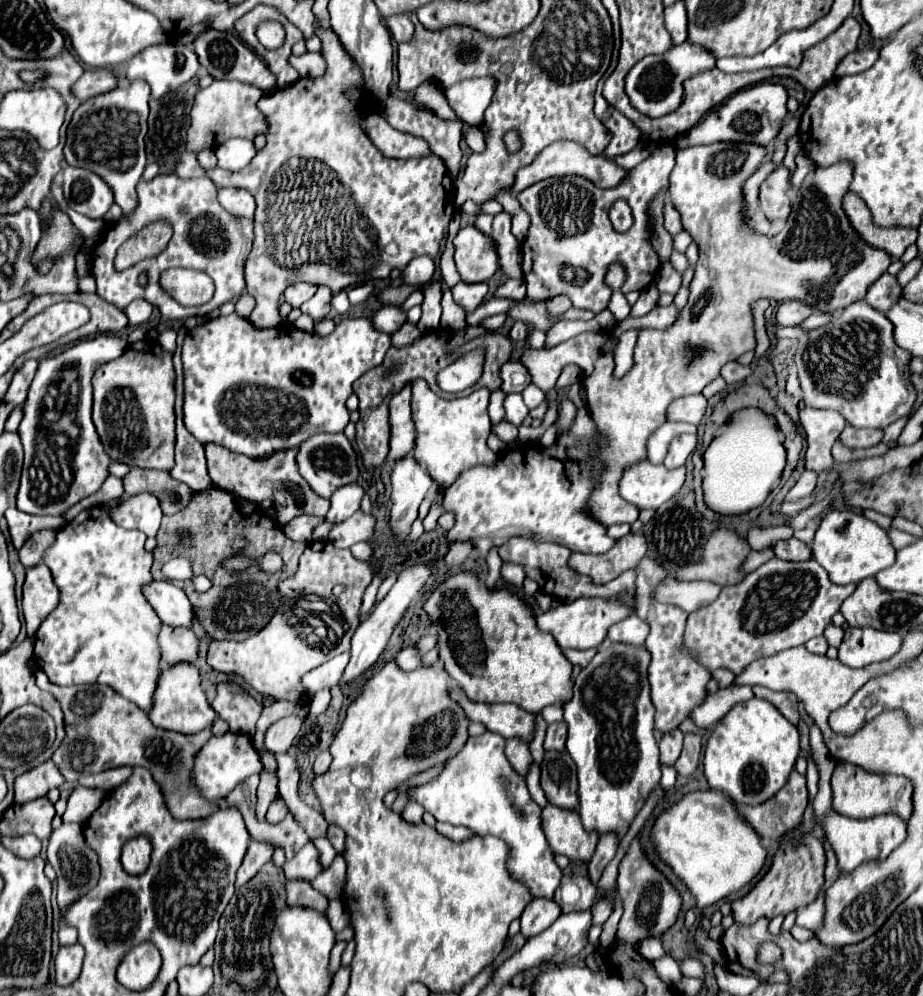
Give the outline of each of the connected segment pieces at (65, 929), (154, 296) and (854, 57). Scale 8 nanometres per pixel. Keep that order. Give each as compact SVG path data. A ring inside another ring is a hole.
M60 926L60 932L58 932L58 940L60 940L60 946L68 946L68 944L74 944L76 942L76 930L72 926Z
M158 174L152 182L140 182L138 184L138 206L132 214L122 214L116 222L106 224L106 230L102 232L100 244L94 248L96 256L92 256L90 274L96 280L96 294L104 300L110 300L112 304L118 304L118 308L126 308L132 300L144 298L152 306L158 306L164 320L184 320L190 316L204 316L212 312L214 308L222 306L224 302L236 300L244 290L244 262L252 248L252 220L238 218L228 214L216 200L216 186L208 178L192 178L182 180L174 174ZM154 220L168 220L174 228L174 234L170 238L170 244L160 256L146 258L126 270L114 268L114 256L116 248L134 232L138 232L142 226ZM170 266L180 268L192 268L206 272L214 284L216 292L214 298L208 304L202 306L180 306L172 296L164 294L160 288L160 272L164 272ZM148 270L148 286L138 286L138 274Z
M876 48L854 50L838 64L834 76L840 78L840 76L848 76L848 74L860 74L860 72L868 70L876 60L878 60L878 50Z

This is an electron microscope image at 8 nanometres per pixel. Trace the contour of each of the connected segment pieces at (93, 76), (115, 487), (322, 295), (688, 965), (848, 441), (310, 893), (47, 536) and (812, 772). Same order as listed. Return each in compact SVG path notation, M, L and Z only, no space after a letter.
M86 70L82 78L74 84L72 92L84 102L84 100L90 100L92 96L110 92L114 88L116 88L116 76L110 70L94 70L94 72Z
M108 476L108 480L104 480L102 488L98 492L94 492L92 496L80 500L80 504L74 504L68 512L64 512L64 520L72 520L76 514L80 514L82 510L88 510L88 508L94 508L94 506L100 506L104 502L110 502L114 498L120 498L124 494L124 488L122 488L122 480L116 478L116 476Z
M320 286L318 292L316 292L308 302L304 302L304 306L302 306L300 310L302 310L304 314L312 316L314 322L320 322L320 320L324 320L324 318L330 314L330 310L332 310L330 300L332 300L332 292L330 292L326 286Z
M686 958L680 962L680 972L682 976L690 976L690 978L704 978L703 965L698 959Z
M850 424L840 434L840 442L848 448L870 448L876 446L882 438L880 430L856 430Z
M286 880L286 900L292 906L308 906L320 912L324 912L328 906L328 898L322 892L316 892L310 882L304 880Z
M52 528L38 530L38 532L30 534L30 538L28 538L28 540L24 542L24 546L18 550L20 562L22 562L26 568L40 564L44 550L54 542L54 536L56 536L56 530L52 530Z
M808 758L808 774L806 774L806 778L808 778L808 792L814 798L814 794L818 790L818 772L816 772L816 766L814 766L812 758Z

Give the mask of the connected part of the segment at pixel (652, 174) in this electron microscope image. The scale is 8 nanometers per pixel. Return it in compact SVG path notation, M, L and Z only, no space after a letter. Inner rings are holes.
M666 144L658 146L650 158L632 168L618 188L602 190L586 178L562 176L546 178L520 192L518 202L530 214L528 236L522 244L522 272L528 296L532 300L540 300L542 286L548 290L548 298L568 296L574 308L586 308L598 314L608 306L612 296L604 276L608 272L608 264L616 262L626 270L626 280L620 288L622 294L646 288L660 266L658 256L648 242L648 202L658 190L669 188L672 168L674 148ZM618 198L628 202L634 218L634 224L624 234L618 234L608 220L608 208Z

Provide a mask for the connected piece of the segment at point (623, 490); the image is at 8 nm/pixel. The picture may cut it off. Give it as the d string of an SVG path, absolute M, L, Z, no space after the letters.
M648 458L632 464L620 478L620 496L630 504L644 508L658 508L676 496L686 480L686 468L668 470L662 464L652 464Z

